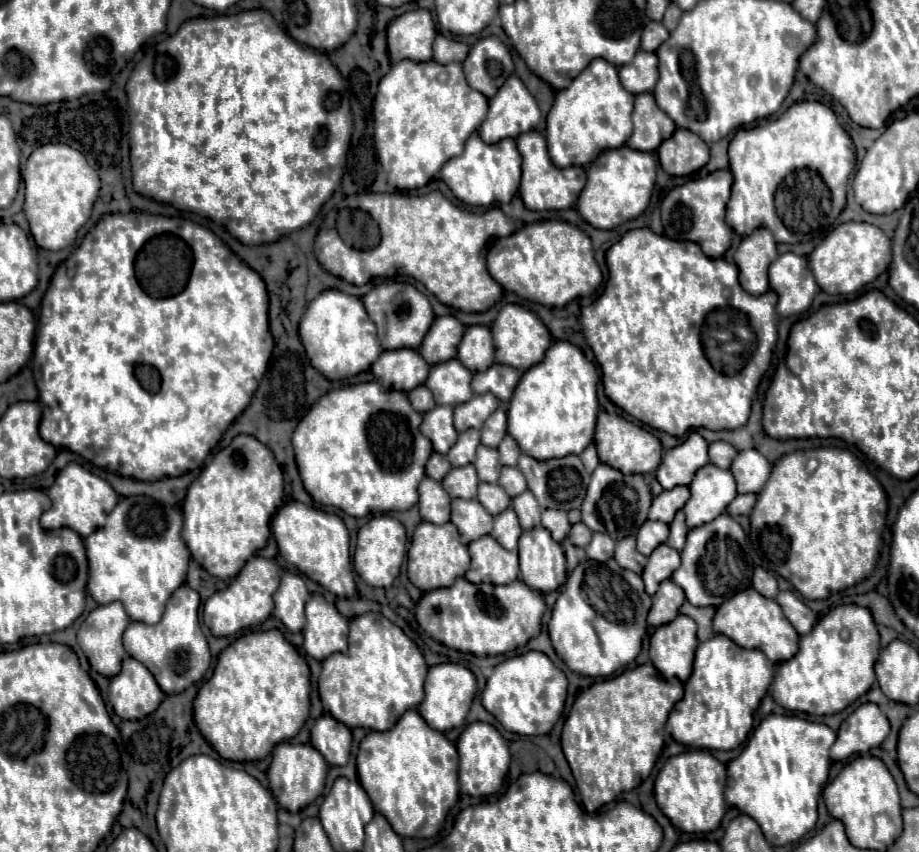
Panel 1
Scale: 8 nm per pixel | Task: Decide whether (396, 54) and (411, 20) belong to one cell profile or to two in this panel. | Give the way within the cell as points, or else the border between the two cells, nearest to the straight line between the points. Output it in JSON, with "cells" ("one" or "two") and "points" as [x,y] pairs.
{"cells":"one","points":[[407,29]]}

